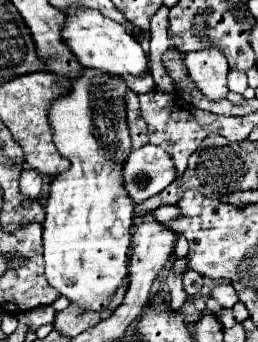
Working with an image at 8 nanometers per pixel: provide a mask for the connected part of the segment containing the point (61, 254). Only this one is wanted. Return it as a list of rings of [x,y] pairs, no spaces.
[[[85,69],[73,83],[69,95],[63,95],[49,109],[49,125],[59,153],[71,161],[71,167],[51,179],[47,215],[43,221],[43,259],[45,277],[73,305],[85,311],[105,311],[115,291],[129,273],[129,245],[133,203],[121,189],[121,163],[131,151],[129,129],[125,123],[125,91],[123,79],[109,79],[97,71]]]

